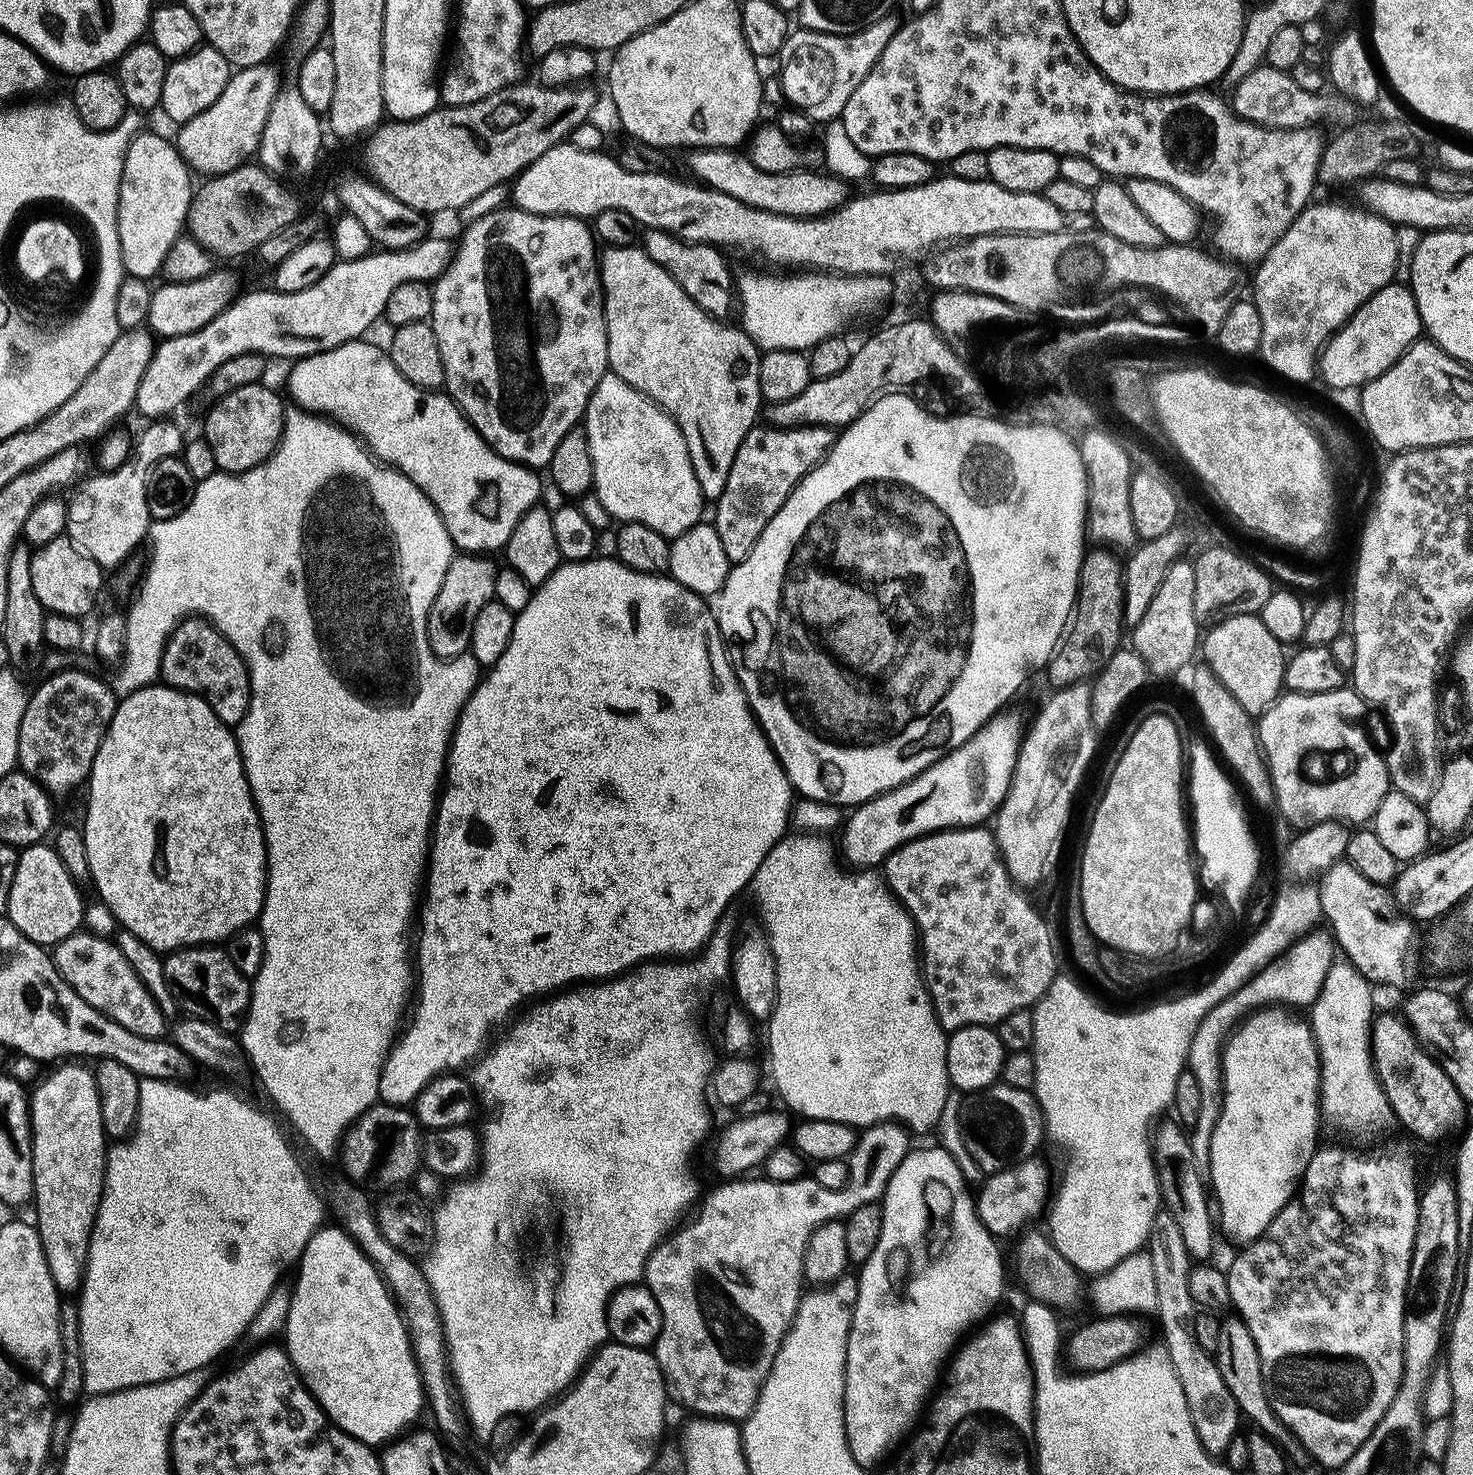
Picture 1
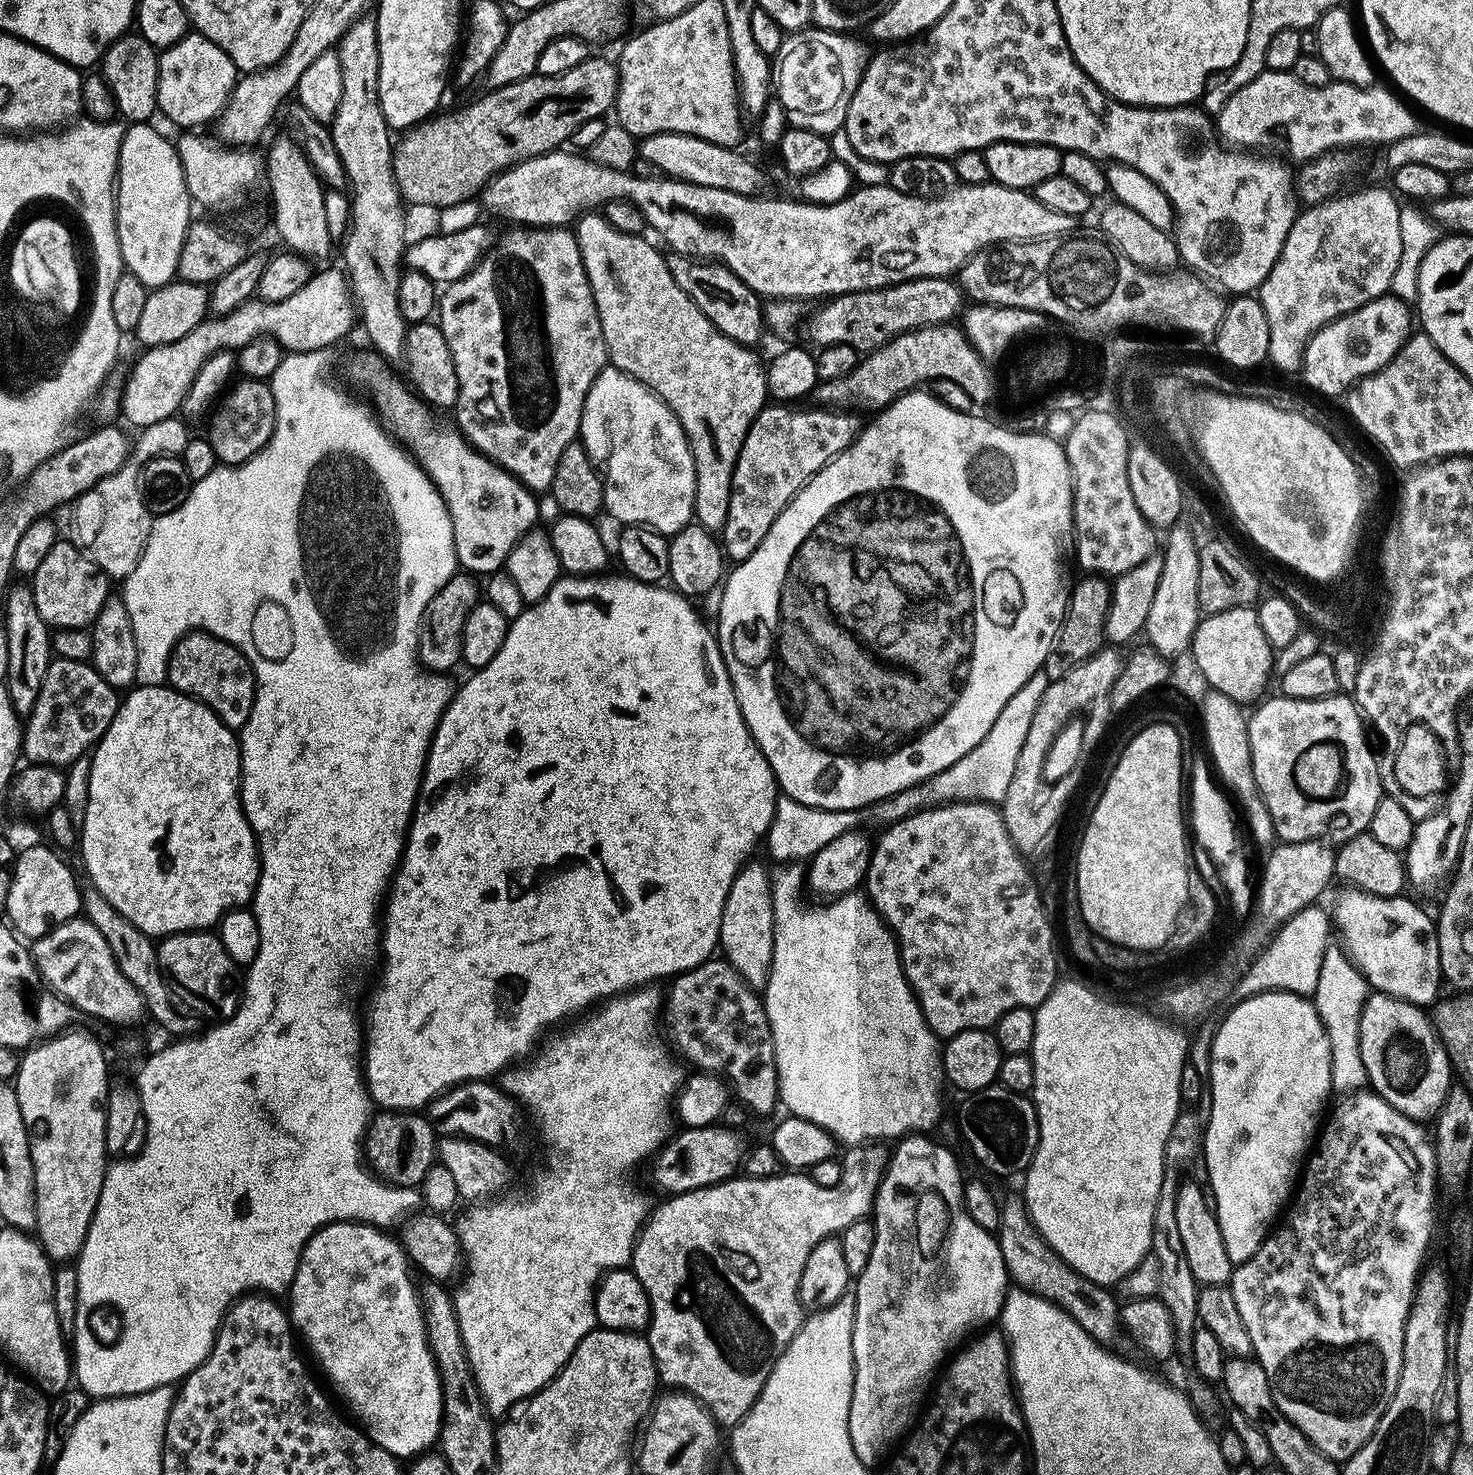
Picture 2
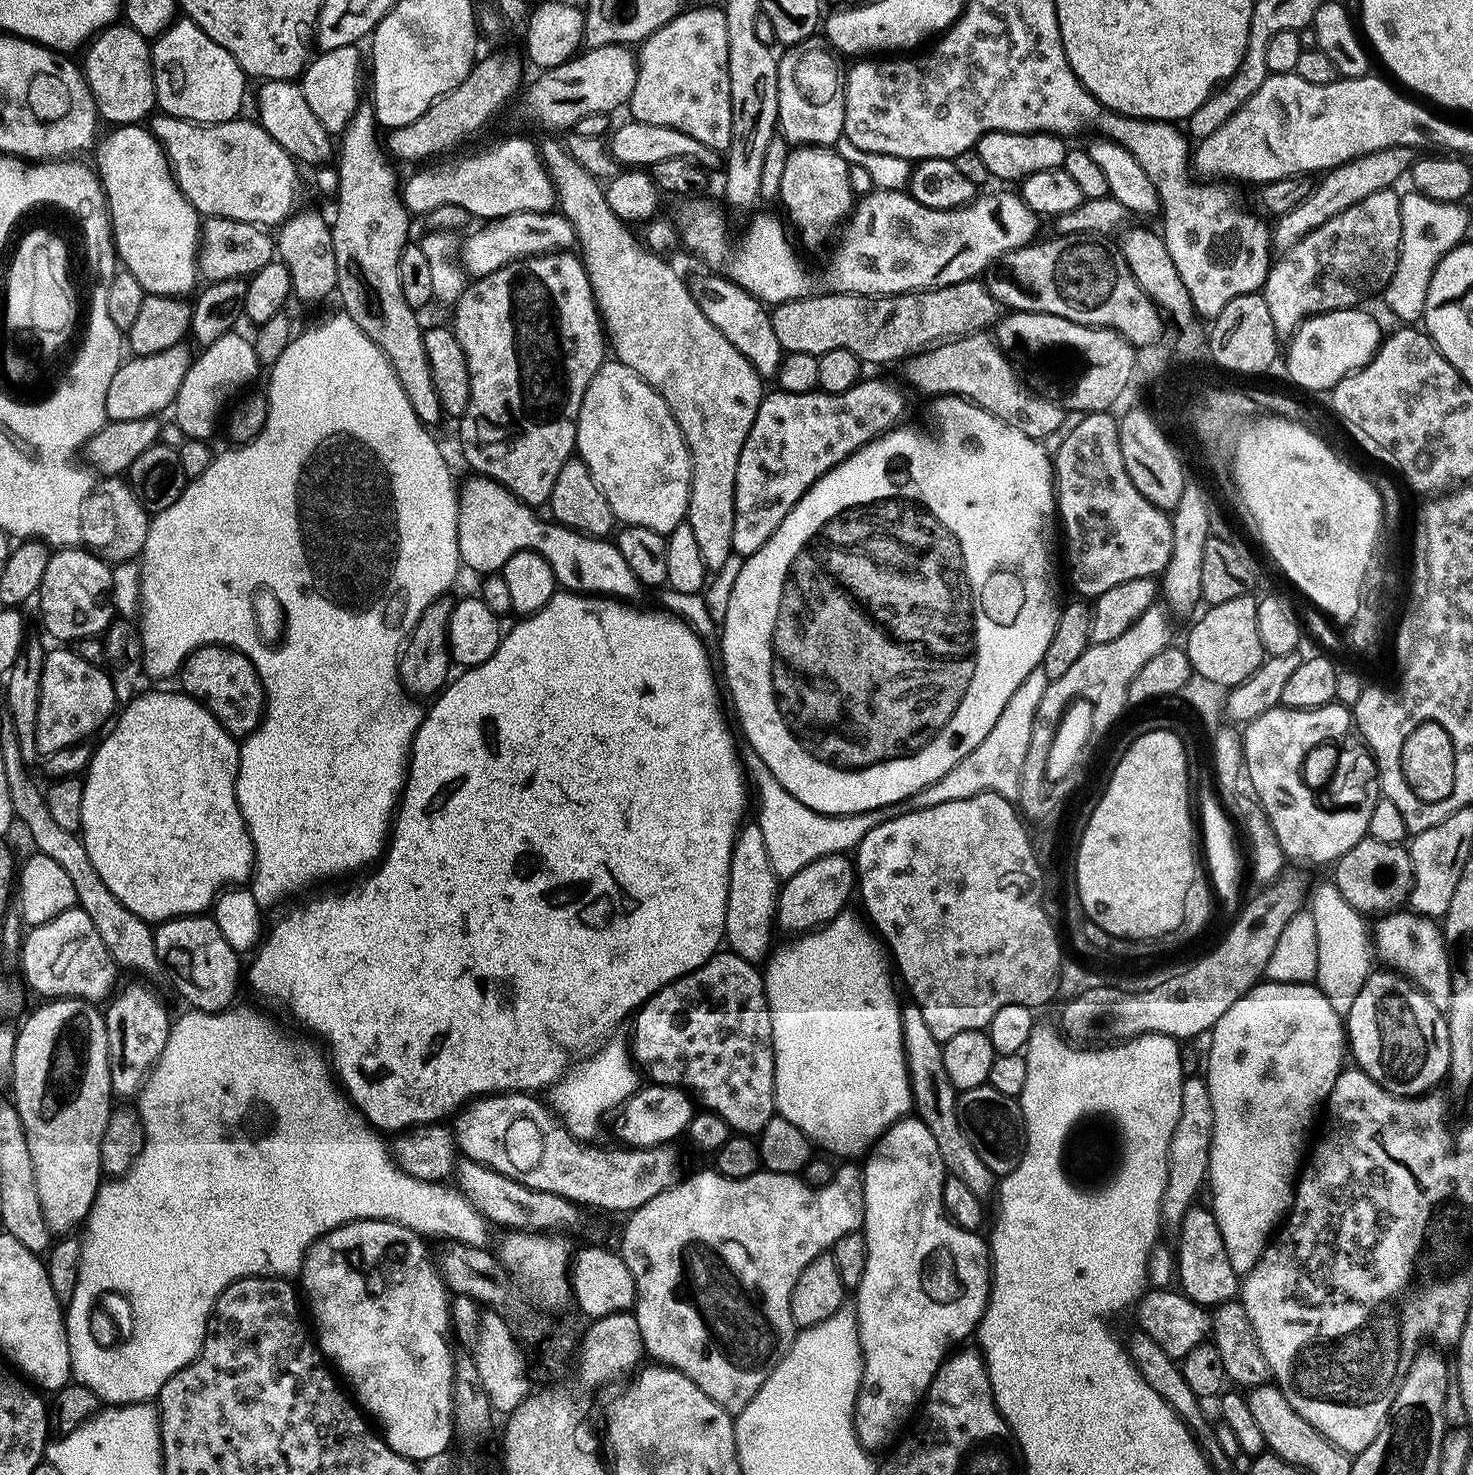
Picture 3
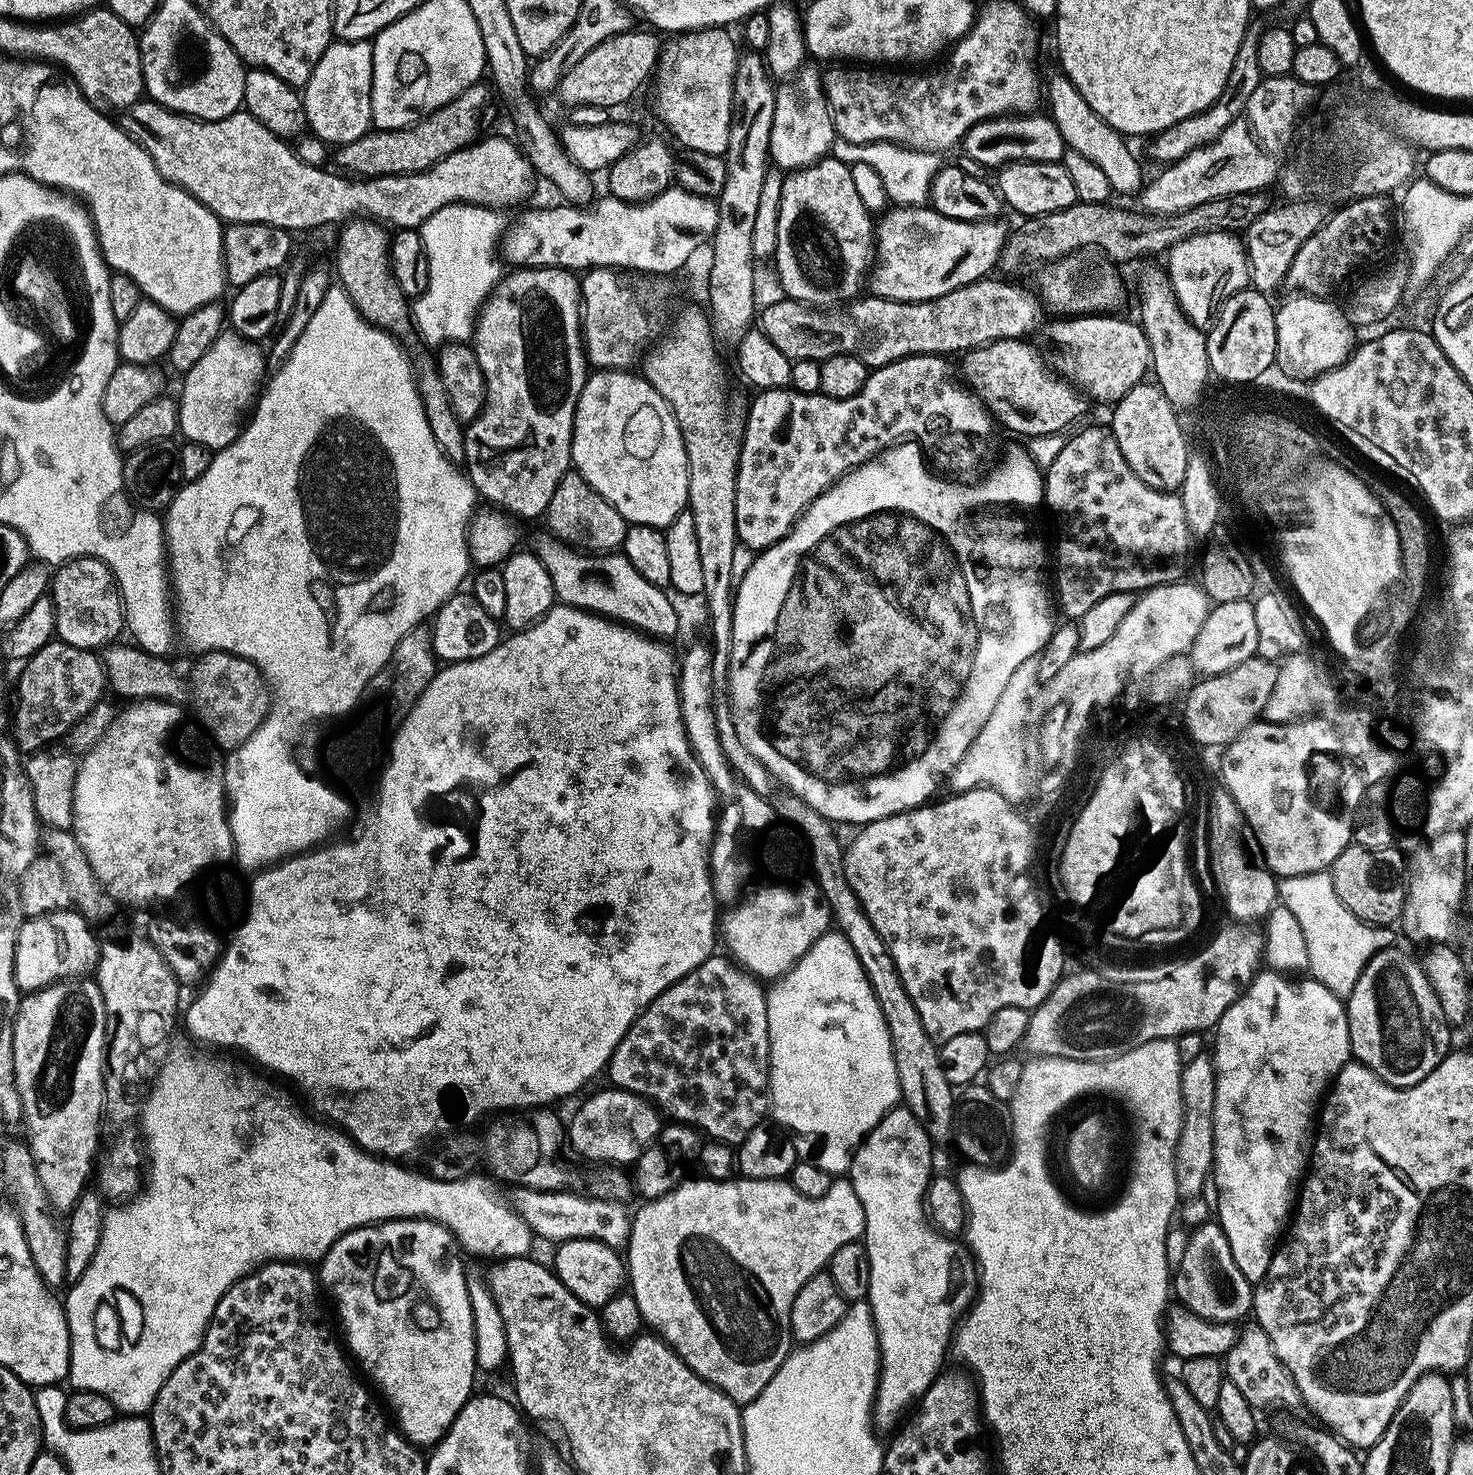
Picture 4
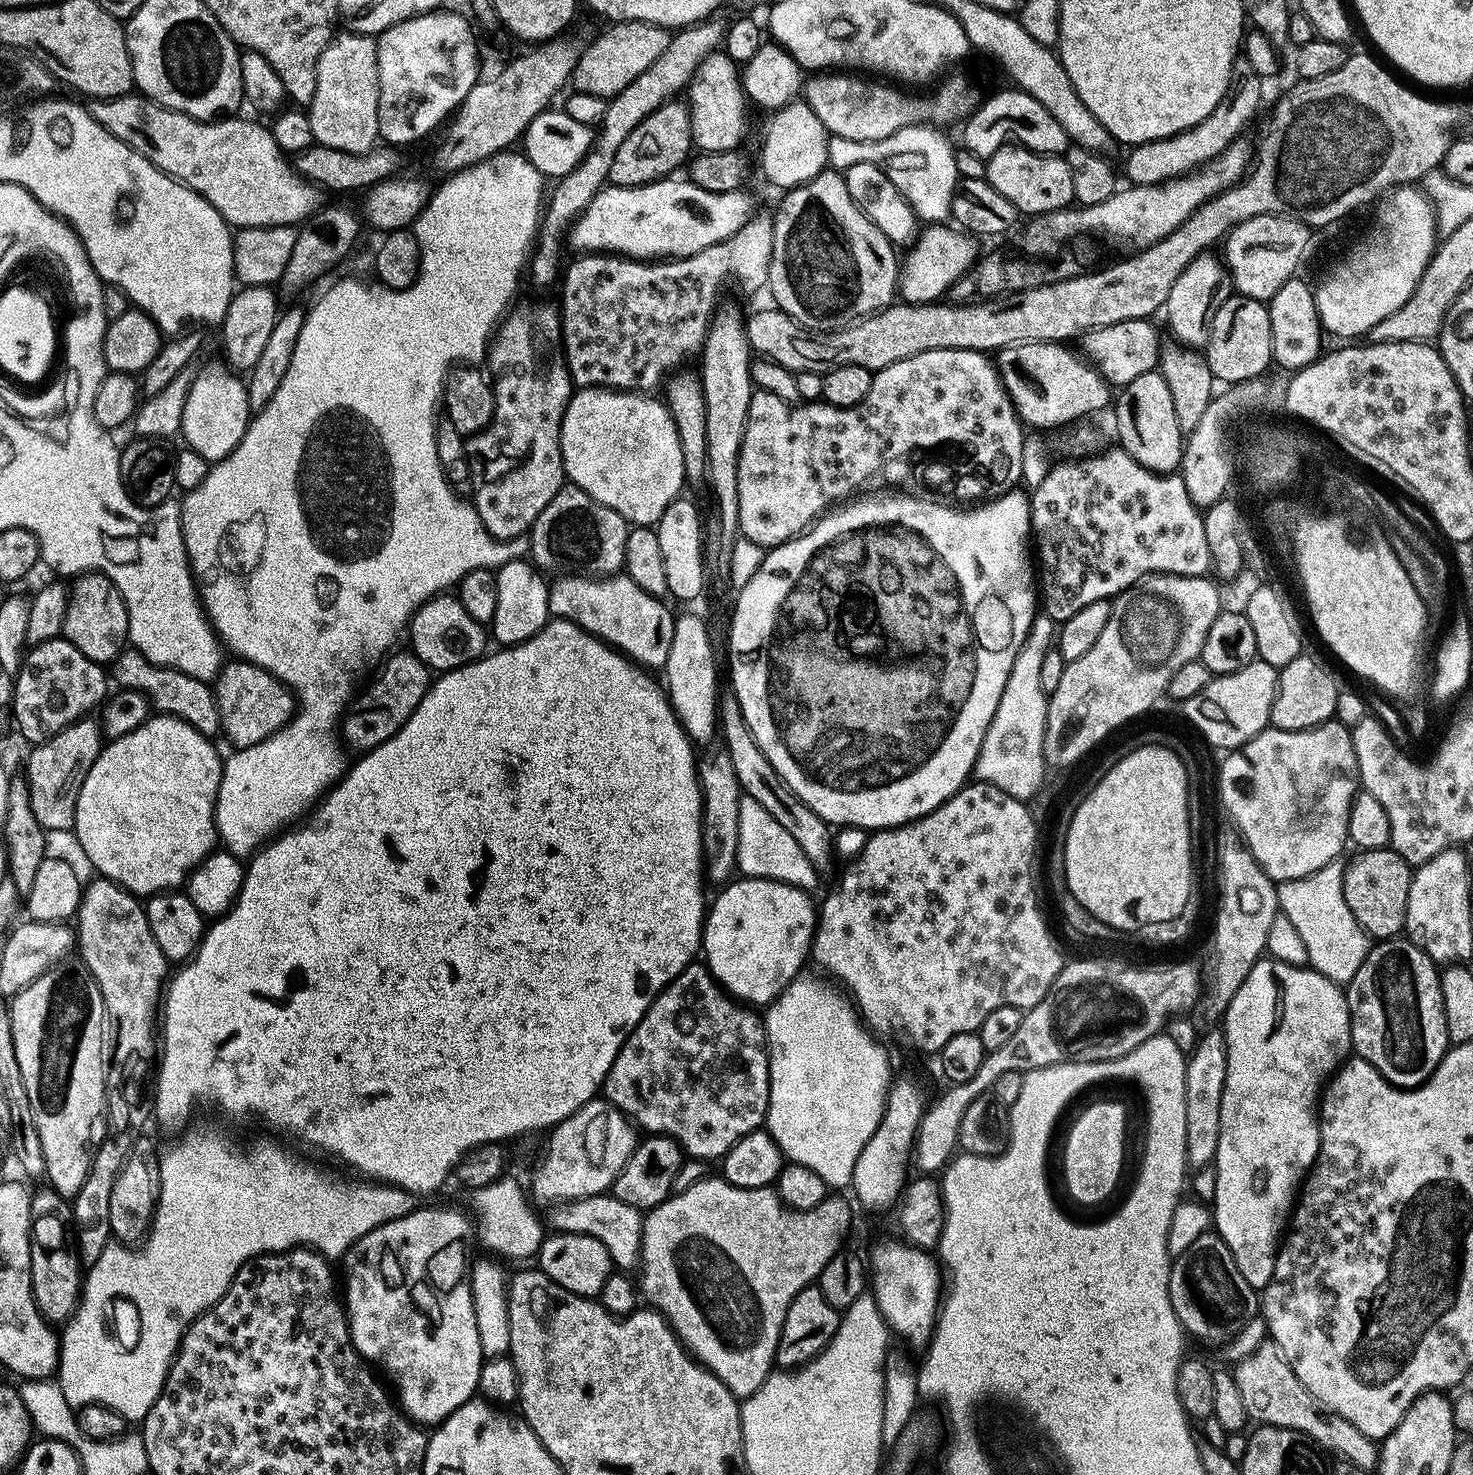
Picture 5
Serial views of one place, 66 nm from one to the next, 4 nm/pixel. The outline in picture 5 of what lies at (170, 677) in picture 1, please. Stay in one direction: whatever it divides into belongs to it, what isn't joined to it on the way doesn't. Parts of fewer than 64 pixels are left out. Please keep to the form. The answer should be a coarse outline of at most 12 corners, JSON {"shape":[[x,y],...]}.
{"shape":[[225,663],[214,681],[221,729],[253,748],[288,725],[298,700],[277,676]]}

